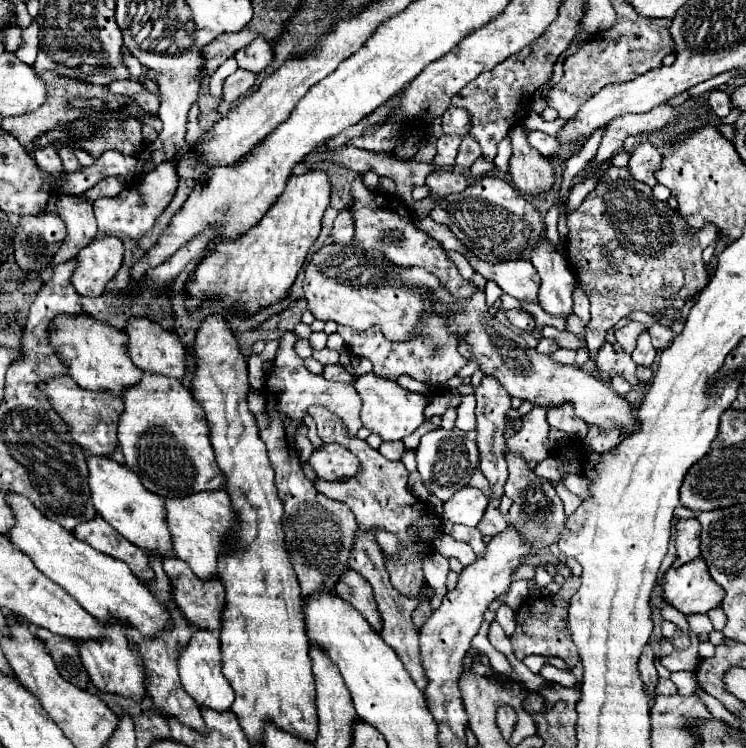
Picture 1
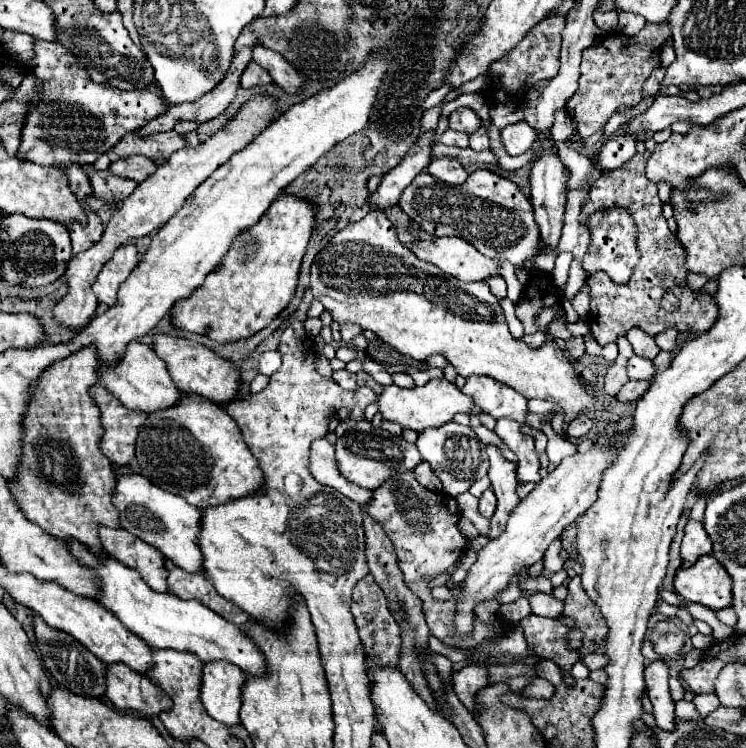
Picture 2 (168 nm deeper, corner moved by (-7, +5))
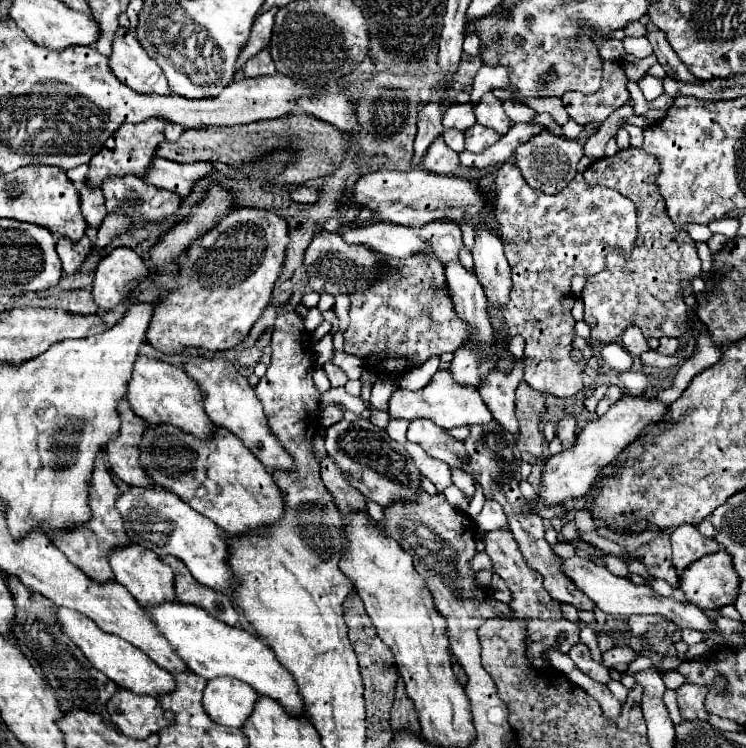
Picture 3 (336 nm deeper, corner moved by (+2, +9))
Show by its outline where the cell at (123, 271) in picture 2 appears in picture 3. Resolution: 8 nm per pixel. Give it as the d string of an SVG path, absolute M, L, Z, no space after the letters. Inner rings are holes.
M116 247L104 255L96 267L92 295L100 309L112 311L122 299L124 289L130 281L142 279L148 275L148 269L130 247Z

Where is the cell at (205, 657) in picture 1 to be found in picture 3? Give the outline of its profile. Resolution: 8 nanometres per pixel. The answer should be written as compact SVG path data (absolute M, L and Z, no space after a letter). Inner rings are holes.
M210 679L204 689L204 709L218 725L242 727L254 709L258 693L238 679Z

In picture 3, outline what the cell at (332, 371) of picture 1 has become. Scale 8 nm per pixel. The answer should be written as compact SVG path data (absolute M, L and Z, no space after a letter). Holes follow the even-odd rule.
M328 361L326 365L324 365L324 371L326 371L326 375L328 375L328 379L330 379L330 383L332 383L332 387L340 387L340 385L346 385L346 381L348 381L348 377L346 377L346 373L344 371L340 371L332 361Z

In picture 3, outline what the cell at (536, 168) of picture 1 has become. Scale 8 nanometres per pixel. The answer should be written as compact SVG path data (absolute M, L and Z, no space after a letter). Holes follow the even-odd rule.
M488 91L480 99L474 113L476 113L476 119L478 119L480 125L494 129L498 135L506 135L506 131L510 129L510 119L502 109L502 101L496 99L492 91Z

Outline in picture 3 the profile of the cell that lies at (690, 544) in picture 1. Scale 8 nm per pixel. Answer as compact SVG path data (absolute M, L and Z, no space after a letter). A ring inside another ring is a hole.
M688 523L676 527L670 535L670 541L672 541L672 553L674 553L672 559L678 573L682 573L696 559L720 551L720 545L714 539L700 535L698 529Z

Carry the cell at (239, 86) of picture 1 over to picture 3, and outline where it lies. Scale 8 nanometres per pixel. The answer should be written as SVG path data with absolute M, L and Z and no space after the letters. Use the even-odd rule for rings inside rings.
M264 49L260 51L260 55L254 55L252 59L246 61L244 65L244 77L260 77L260 75L272 75L276 69L274 69L274 63L272 63L272 57L270 53Z

